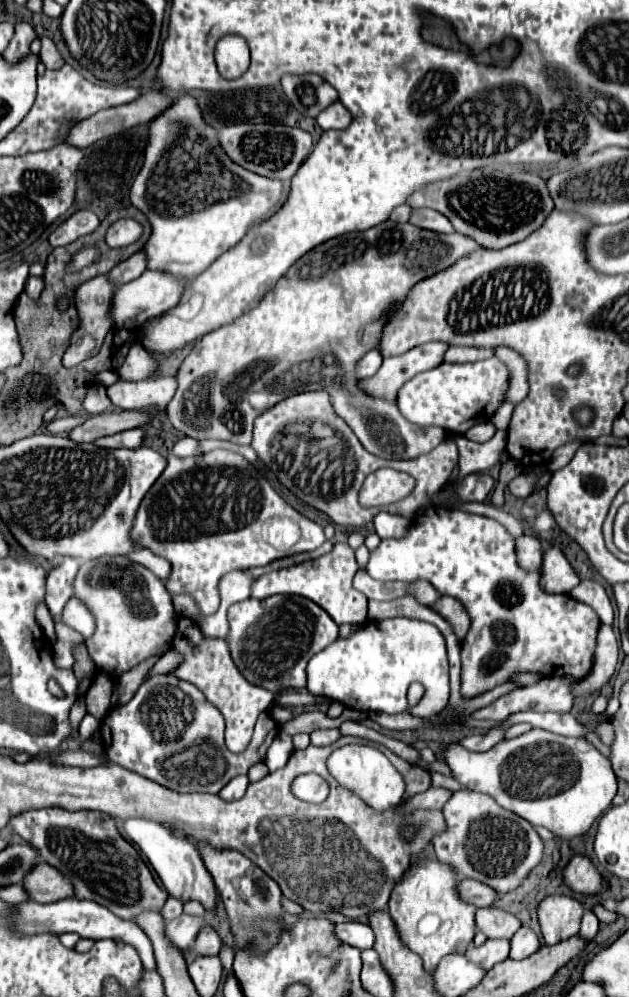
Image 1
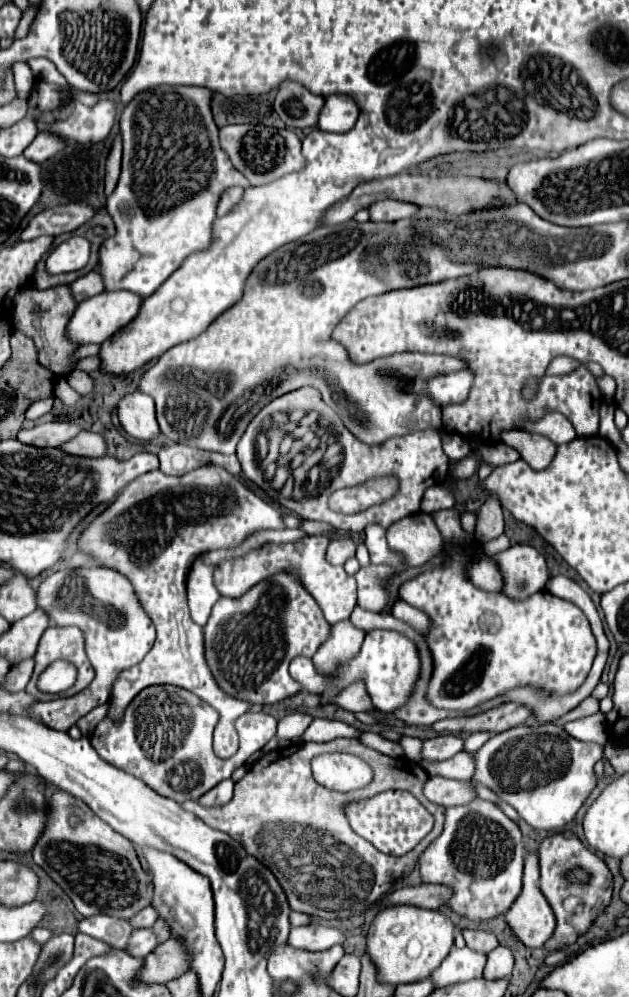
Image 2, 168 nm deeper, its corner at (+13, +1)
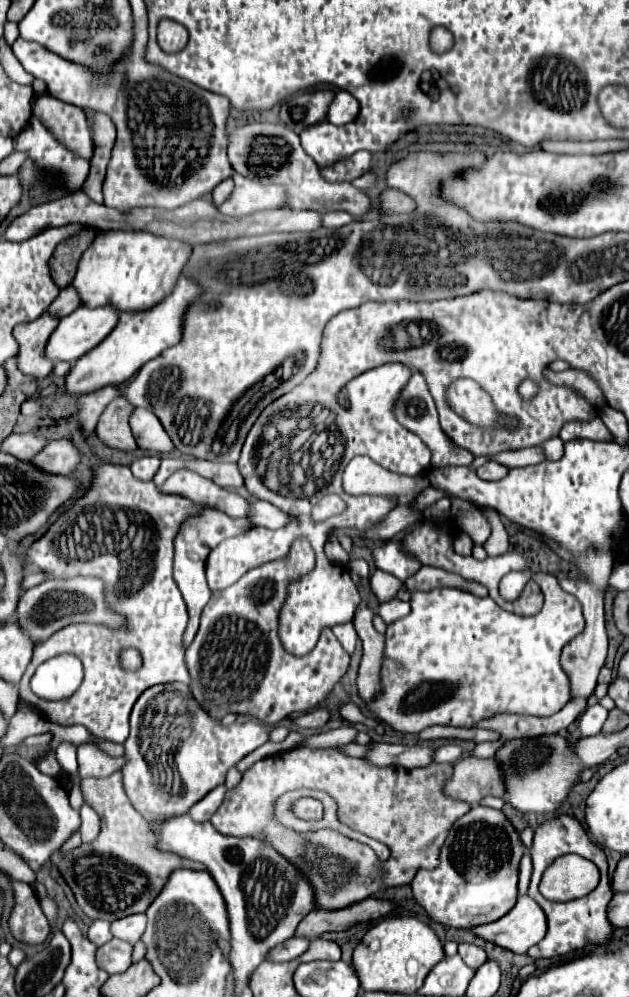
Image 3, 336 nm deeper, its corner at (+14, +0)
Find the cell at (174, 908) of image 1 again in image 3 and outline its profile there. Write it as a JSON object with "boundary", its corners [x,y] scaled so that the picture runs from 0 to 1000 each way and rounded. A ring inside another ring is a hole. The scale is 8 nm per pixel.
{"boundary":[[[227,916],[205,918],[205,920],[180,924],[176,926],[176,936],[180,936],[180,940],[215,948],[224,942],[227,934],[231,934],[231,926],[234,926],[234,920]]]}

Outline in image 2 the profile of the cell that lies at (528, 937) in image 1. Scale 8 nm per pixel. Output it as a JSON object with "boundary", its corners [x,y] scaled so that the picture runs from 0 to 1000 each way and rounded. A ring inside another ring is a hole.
{"boundary":[[[789,949],[779,955],[779,959],[776,959],[769,979],[779,981],[779,983],[804,981],[804,979],[814,977],[814,971],[817,971],[817,957],[814,957],[814,953],[808,949]]]}

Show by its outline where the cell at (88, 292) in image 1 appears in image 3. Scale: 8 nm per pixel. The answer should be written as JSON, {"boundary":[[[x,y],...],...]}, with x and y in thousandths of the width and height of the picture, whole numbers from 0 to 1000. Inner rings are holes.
{"boundary":[[[68,314],[62,320],[49,324],[33,324],[21,330],[21,338],[30,344],[30,354],[27,354],[27,368],[49,378],[75,378],[84,370],[84,362],[68,358],[72,342],[91,328],[94,320]]]}

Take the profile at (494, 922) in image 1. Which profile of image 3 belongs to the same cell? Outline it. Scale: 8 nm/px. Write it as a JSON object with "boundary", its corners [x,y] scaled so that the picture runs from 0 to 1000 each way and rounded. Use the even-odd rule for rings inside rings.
{"boundary":[[[730,946],[730,958],[755,974],[774,964],[774,956],[765,950],[755,950],[755,948],[746,948],[746,946]]]}

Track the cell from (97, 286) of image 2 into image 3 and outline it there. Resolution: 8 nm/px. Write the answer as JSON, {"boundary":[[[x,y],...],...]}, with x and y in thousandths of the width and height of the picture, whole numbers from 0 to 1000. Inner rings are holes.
{"boundary":[[[110,286],[110,288],[97,290],[97,294],[91,296],[91,300],[75,308],[75,314],[84,316],[84,318],[94,318],[94,320],[97,320],[97,318],[116,314],[122,308],[126,308],[122,292]]]}

